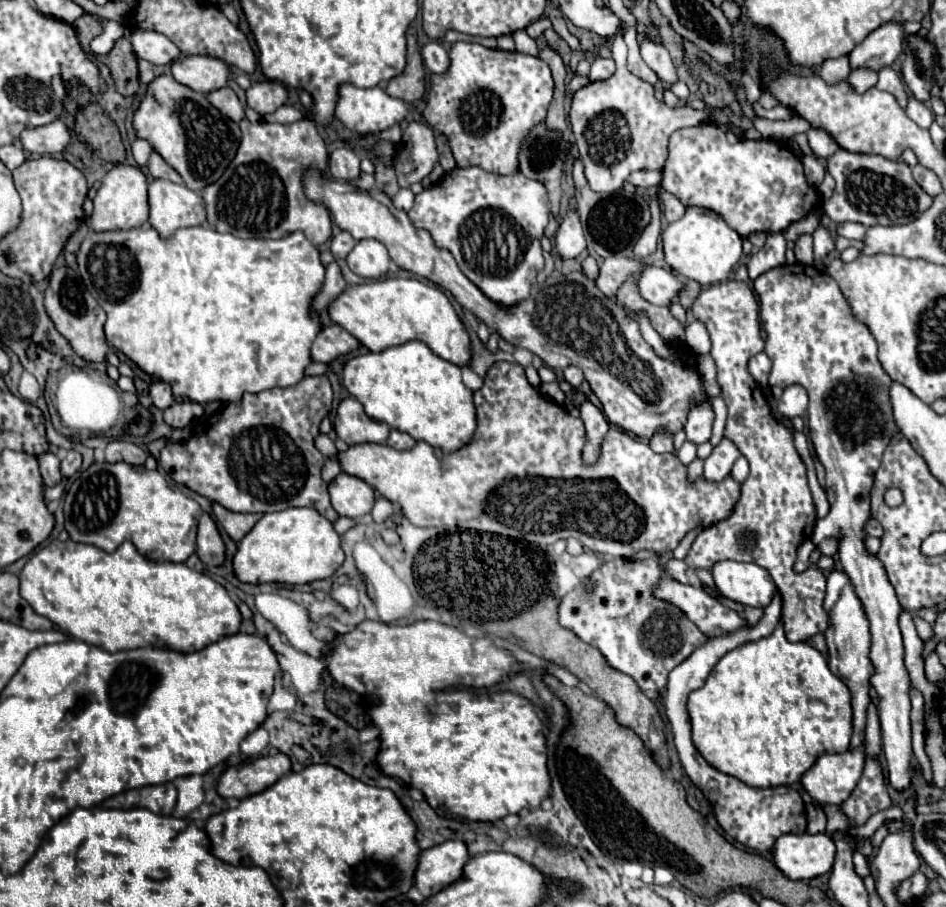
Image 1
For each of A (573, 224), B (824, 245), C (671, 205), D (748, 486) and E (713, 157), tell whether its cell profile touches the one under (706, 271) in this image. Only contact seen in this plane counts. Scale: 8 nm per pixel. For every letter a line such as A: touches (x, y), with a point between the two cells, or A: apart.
A: apart
B: apart
C: touches (678, 219)
D: touches (716, 282)
E: touches (720, 216)

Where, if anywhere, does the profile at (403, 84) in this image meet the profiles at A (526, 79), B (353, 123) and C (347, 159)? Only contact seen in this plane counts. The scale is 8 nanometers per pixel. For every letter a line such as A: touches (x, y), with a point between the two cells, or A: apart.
A: touches (427, 86)
B: touches (395, 96)
C: apart

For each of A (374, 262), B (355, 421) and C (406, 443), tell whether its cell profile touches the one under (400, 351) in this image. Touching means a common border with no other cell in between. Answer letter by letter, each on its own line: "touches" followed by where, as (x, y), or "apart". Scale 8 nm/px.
A: apart
B: touches (367, 414)
C: touches (407, 433)

